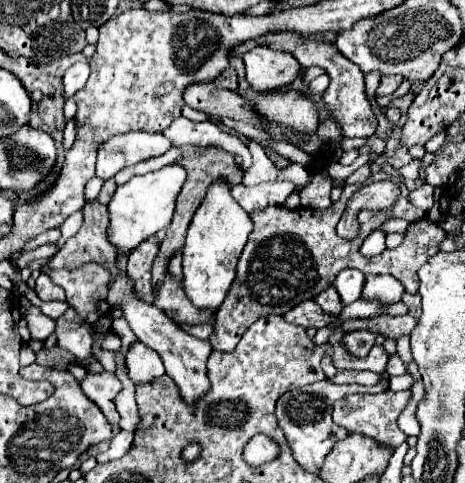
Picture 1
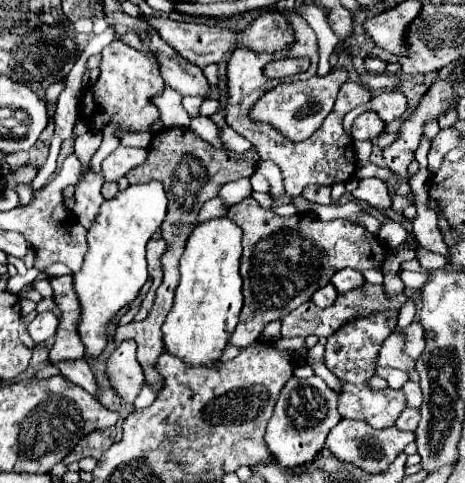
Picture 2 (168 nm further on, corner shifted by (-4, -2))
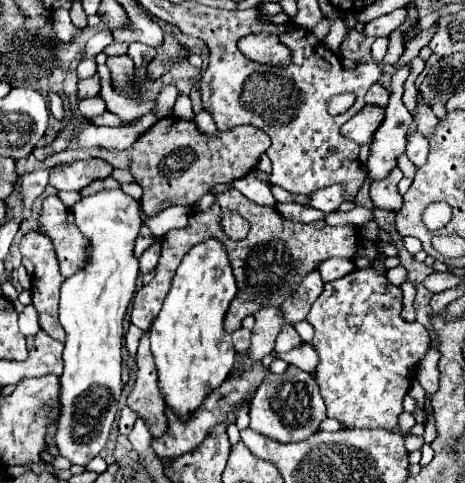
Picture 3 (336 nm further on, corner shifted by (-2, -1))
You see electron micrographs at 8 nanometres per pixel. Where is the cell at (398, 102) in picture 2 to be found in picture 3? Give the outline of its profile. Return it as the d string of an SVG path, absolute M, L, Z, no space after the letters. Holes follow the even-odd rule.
M375 83L375 85L367 91L365 101L367 101L367 105L387 107L387 103L389 103L389 91L387 91L387 89L383 89L379 83Z

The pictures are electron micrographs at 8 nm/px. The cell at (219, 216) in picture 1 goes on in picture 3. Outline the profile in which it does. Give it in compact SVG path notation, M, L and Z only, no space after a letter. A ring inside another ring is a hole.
M209 237L191 247L151 327L151 353L159 371L159 389L163 389L165 403L181 419L189 417L205 395L219 387L233 369L237 351L233 349L231 335L223 329L223 319L235 295L237 285L225 245Z

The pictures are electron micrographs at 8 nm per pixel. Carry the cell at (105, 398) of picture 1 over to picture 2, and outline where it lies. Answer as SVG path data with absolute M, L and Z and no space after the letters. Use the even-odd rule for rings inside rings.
M61 360L61 362L51 362L51 364L59 368L63 378L67 378L69 382L85 388L89 394L97 396L97 392L99 392L97 378L91 372L89 364L85 364L85 360Z

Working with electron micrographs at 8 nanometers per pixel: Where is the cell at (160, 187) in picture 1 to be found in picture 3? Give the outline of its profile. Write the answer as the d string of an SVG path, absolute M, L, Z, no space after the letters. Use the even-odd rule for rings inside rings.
M113 189L113 191L101 191L97 195L91 197L83 197L81 201L77 201L71 209L75 213L75 223L79 227L79 231L83 233L83 237L89 241L87 245L87 265L77 271L75 275L67 277L61 285L61 305L59 305L59 321L67 333L65 339L65 351L63 351L63 363L65 363L65 371L61 375L61 399L63 399L63 411L57 423L57 435L55 435L55 443L61 451L63 457L67 457L71 463L75 465L87 465L107 443L109 437L109 429L111 423L117 415L117 403L121 397L121 347L123 347L123 317L125 311L131 303L131 299L135 297L137 291L137 275L139 275L139 261L135 257L135 239L139 237L139 231L143 227L143 211L141 211L141 201L133 199L131 195L123 193L121 189ZM95 391L103 391L105 393L105 403L107 409L101 411L101 415L97 417L95 427L91 429L89 435L75 439L73 435L73 427L79 417L79 399L87 397Z

